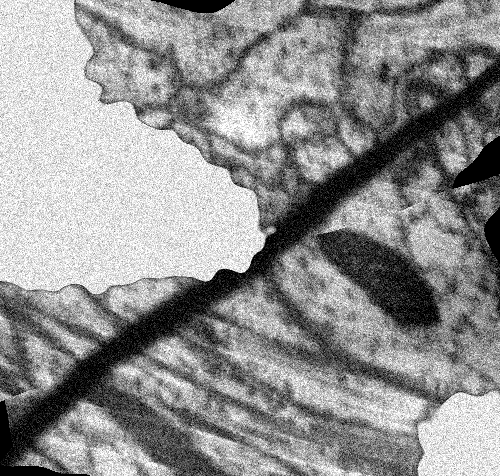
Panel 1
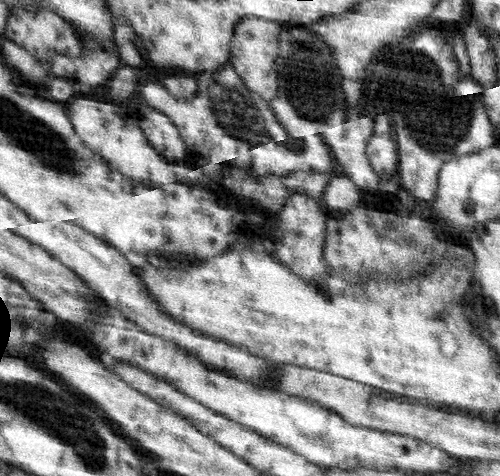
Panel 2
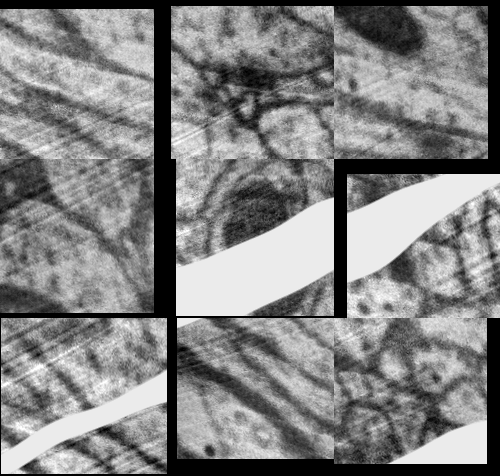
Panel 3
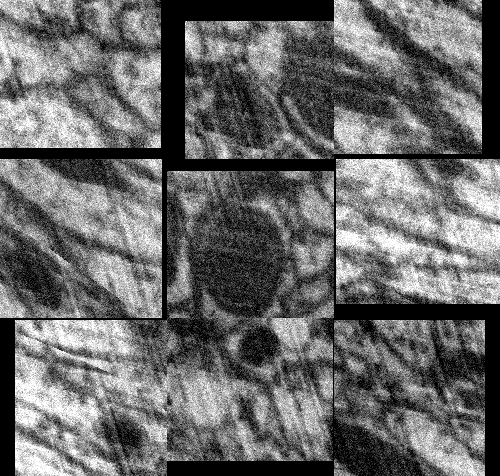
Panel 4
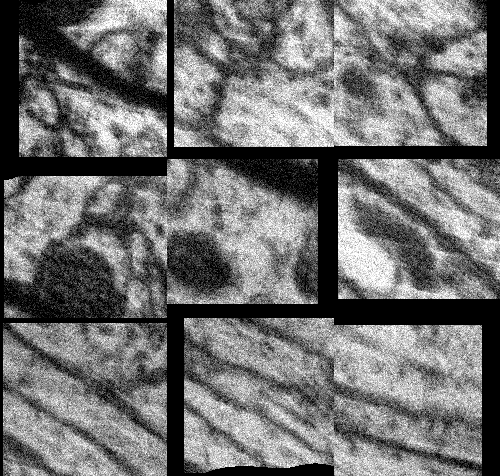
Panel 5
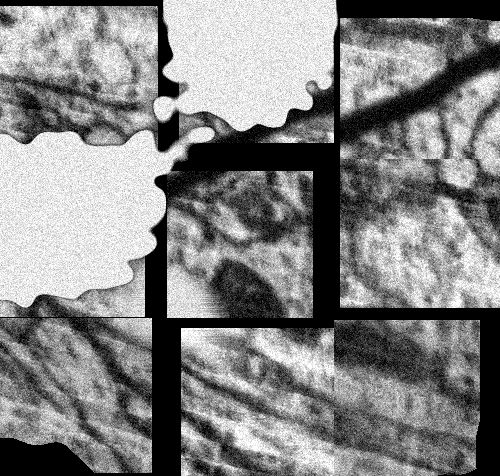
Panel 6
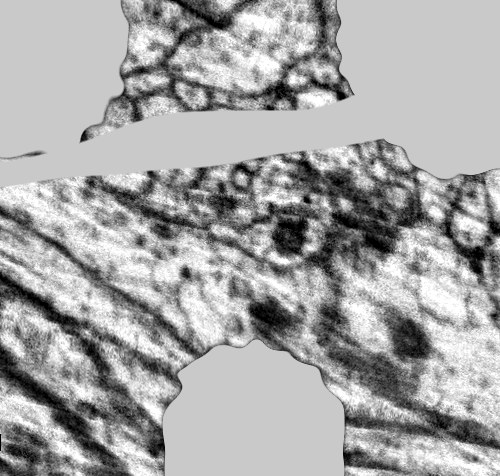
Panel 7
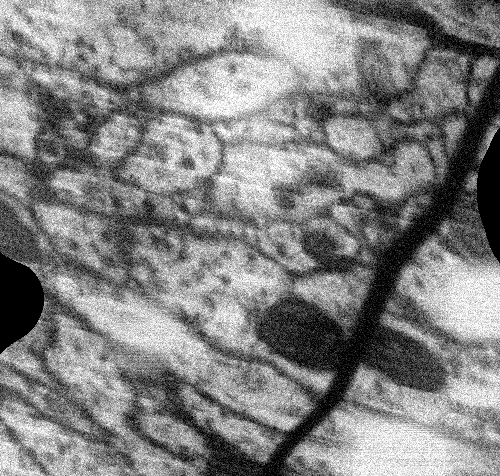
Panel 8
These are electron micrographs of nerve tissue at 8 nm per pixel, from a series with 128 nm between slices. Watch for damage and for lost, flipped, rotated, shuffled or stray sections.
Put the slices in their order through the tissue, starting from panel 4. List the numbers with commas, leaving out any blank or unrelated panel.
4, 2, 5, 3, 1, 7, 6, 8

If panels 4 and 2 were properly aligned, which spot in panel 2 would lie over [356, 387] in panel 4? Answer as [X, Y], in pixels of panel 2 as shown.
[38, 79]

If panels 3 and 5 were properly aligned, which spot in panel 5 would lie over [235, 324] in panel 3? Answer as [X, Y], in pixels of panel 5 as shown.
[56, 465]

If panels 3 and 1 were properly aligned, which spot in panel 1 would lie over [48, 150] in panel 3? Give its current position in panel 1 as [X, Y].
[223, 420]

